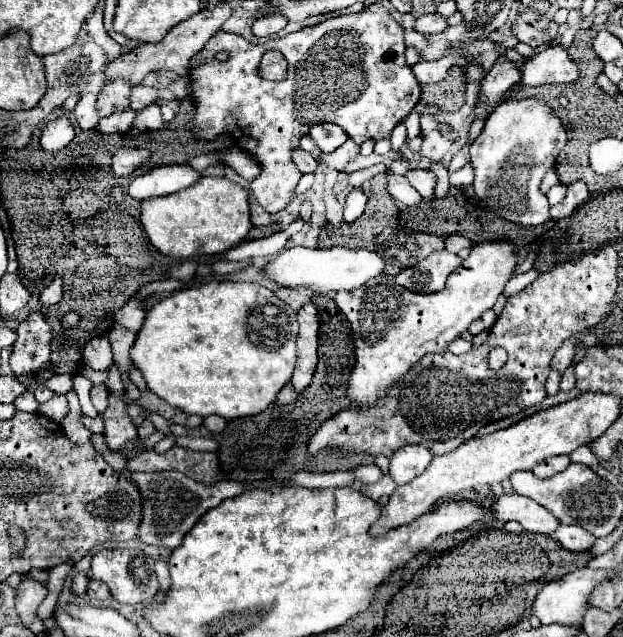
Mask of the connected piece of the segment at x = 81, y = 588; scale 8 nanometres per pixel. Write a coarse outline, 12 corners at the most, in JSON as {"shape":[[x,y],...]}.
{"shape":[[85,572],[71,576],[73,592],[83,596],[87,592],[89,576]]}

